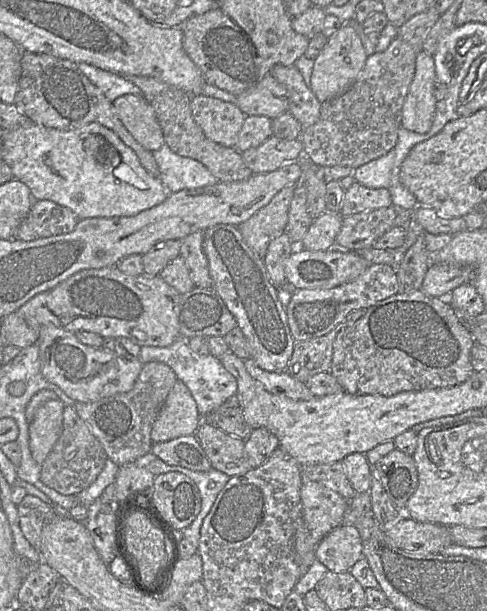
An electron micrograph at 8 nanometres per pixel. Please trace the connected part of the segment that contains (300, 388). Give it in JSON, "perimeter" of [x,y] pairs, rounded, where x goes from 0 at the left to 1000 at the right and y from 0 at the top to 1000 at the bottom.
{"perimeter":[[[517,586],[501,589],[501,599],[520,620],[561,645],[602,655],[634,655],[645,650],[626,627],[595,615],[585,606],[577,609],[546,607],[528,599]]]}

